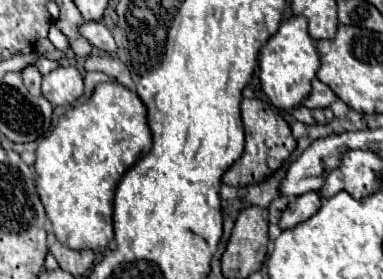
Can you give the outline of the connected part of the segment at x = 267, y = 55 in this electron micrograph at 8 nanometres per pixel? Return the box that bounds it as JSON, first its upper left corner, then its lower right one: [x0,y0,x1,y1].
[260,17,320,111]

